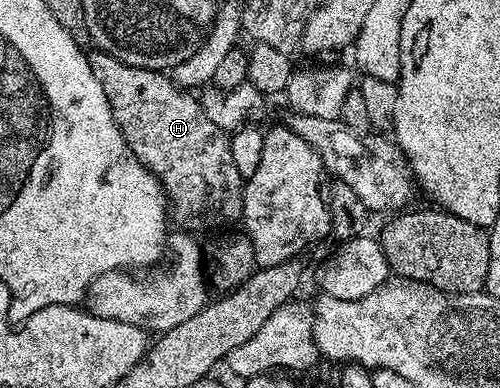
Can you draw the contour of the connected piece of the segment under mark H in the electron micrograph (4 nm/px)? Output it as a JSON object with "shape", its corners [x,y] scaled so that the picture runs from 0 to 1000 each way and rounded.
{"shape":[[[192,126],[188,137],[190,142],[184,137],[178,149],[186,196],[194,196],[194,216],[202,216],[202,227],[210,227],[210,247],[218,258],[218,278],[226,289],[226,309],[236,320],[238,335],[246,343],[246,356],[266,392],[266,402],[274,402],[278,420],[322,474],[326,503],[334,508],[340,570],[348,575],[348,580],[352,572],[352,577],[358,580],[352,585],[364,588],[374,598],[392,598],[390,593],[430,593],[436,582],[458,580],[460,572],[476,575],[486,559],[486,474],[490,461],[482,454],[482,443],[474,443],[474,433],[466,423],[466,381],[462,379],[462,358],[456,338],[434,330],[434,320],[426,320],[426,309],[418,309],[418,299],[410,299],[400,255],[396,250],[388,253],[388,247],[382,245],[388,240],[348,219],[328,183],[260,170],[242,155],[234,155],[226,144],[218,144],[208,129]]]}

